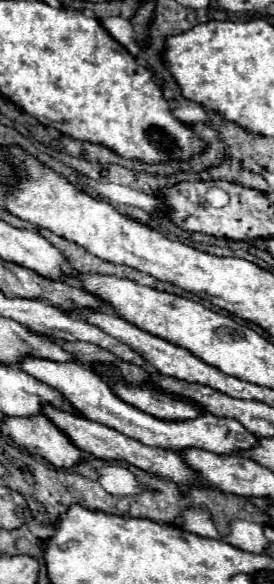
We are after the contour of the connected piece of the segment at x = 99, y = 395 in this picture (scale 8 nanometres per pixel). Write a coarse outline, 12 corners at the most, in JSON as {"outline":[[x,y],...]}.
{"outline":[[26,355],[18,367],[82,417],[150,447],[238,453],[236,419],[164,421],[112,395],[98,373]]}

